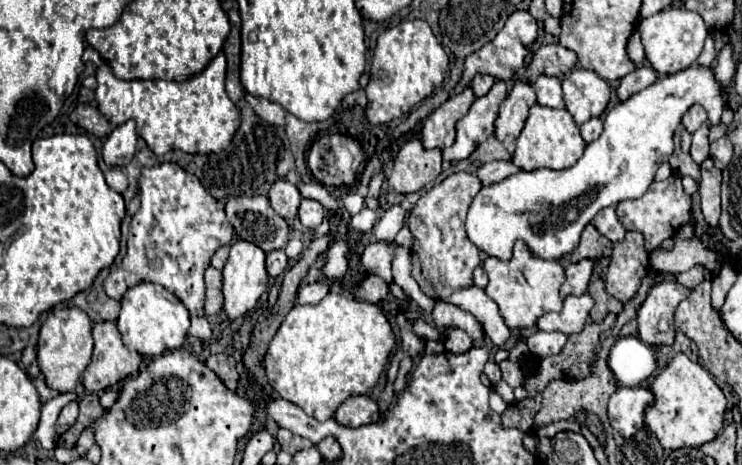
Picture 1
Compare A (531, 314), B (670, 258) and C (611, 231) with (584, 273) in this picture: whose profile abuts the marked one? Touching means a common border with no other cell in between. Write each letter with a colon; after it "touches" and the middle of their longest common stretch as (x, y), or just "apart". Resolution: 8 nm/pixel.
A: touches (563, 282)
B: apart
C: apart

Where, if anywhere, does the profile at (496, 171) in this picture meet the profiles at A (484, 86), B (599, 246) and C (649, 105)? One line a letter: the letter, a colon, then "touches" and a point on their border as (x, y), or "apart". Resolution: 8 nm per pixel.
A: apart
B: apart
C: touches (501, 180)

